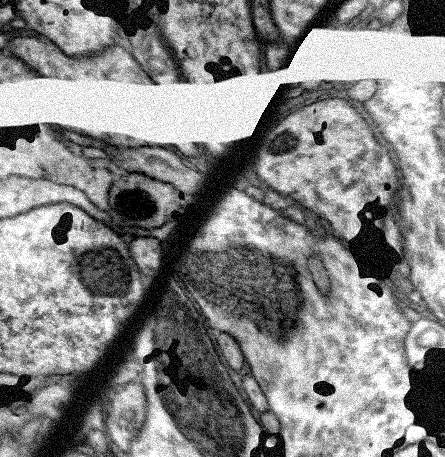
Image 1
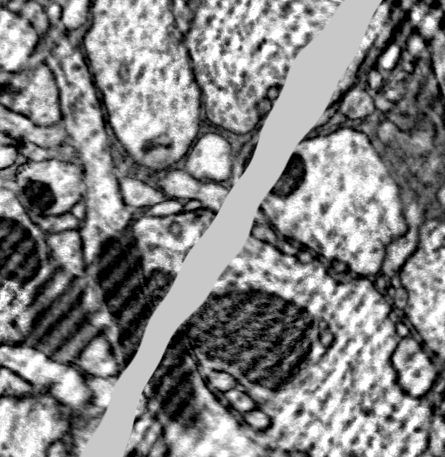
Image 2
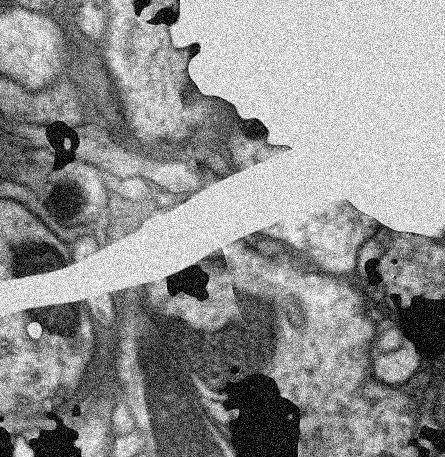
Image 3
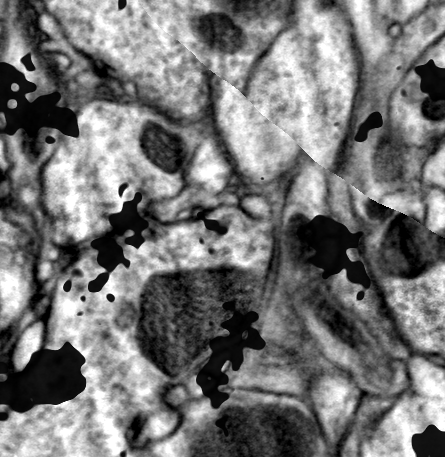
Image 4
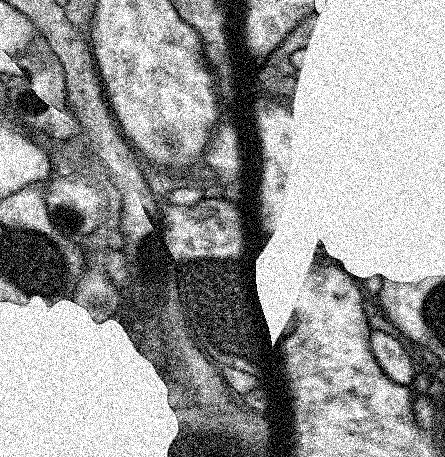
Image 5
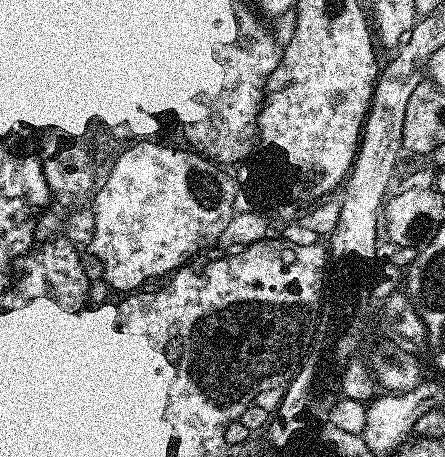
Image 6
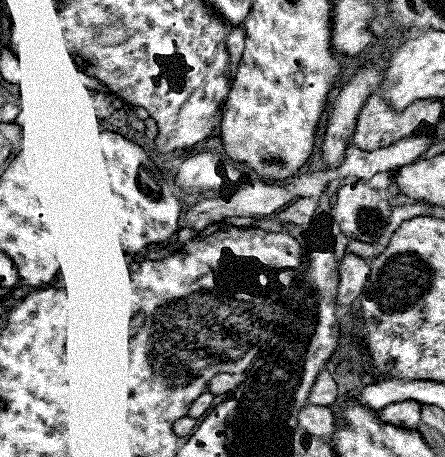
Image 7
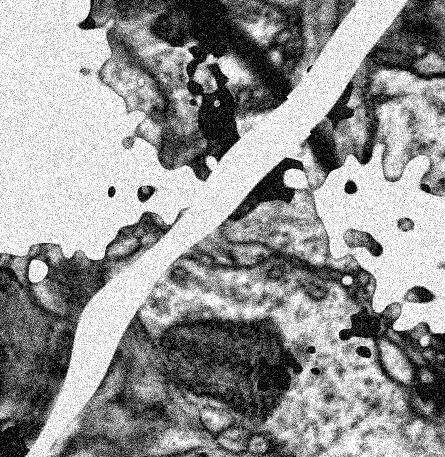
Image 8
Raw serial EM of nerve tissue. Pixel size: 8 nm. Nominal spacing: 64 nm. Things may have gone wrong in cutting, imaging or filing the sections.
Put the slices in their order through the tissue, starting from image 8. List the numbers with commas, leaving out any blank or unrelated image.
8, 4, 5, 6, 2, 7, 3, 1

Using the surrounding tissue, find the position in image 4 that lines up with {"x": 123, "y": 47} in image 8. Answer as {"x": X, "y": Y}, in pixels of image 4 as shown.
{"x": 267, "y": 53}

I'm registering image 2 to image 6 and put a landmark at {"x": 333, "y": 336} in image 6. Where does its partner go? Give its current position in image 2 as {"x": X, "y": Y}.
{"x": 131, "y": 307}

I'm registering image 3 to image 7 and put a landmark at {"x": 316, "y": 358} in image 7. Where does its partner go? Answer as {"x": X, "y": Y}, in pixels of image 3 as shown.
{"x": 134, "y": 381}

